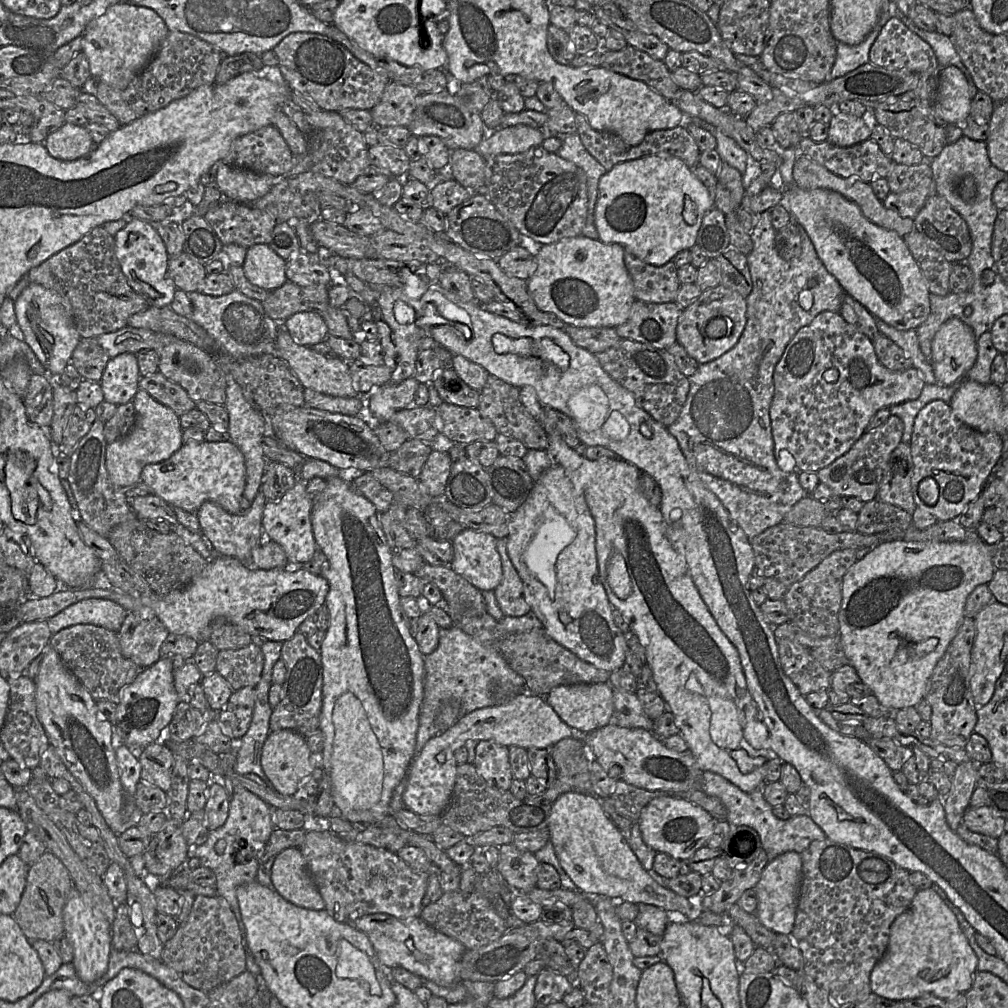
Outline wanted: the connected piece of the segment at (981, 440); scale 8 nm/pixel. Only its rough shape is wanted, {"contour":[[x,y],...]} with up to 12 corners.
{"contour":[[949,403],[917,414],[909,444],[915,503],[934,478],[938,521],[981,495],[1004,438],[969,427]]}

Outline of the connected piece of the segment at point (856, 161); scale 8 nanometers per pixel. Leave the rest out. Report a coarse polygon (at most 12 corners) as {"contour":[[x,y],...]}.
{"contour":[[803,136],[799,155],[867,183],[892,168],[872,139],[840,147]]}

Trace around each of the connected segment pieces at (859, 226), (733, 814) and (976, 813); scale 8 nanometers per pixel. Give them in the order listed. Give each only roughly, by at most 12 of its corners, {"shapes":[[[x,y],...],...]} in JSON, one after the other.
{"shapes":[[[828,189],[783,203],[847,295],[898,330],[930,291],[897,232]],[[703,772],[731,826],[758,833],[769,861],[827,838],[808,815],[777,818],[762,787],[746,793]],[[969,806],[962,824],[996,839],[1006,832],[1004,818],[988,806]]]}

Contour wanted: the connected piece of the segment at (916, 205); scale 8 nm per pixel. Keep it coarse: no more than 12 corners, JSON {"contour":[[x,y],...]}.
{"contour":[[925,177],[916,188],[890,193],[887,209],[913,220],[936,187]]}

